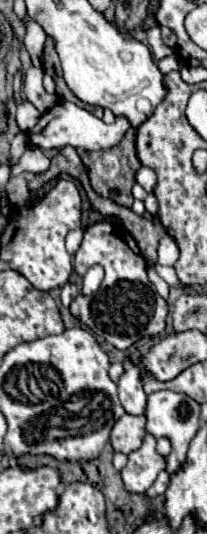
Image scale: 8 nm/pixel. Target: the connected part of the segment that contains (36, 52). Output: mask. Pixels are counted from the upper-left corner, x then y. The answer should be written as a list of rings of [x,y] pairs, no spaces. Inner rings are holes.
[[[28,20],[24,42],[26,42],[26,50],[30,52],[32,64],[42,64],[42,48],[44,48],[46,38],[47,34],[42,27],[36,24],[34,20]]]

